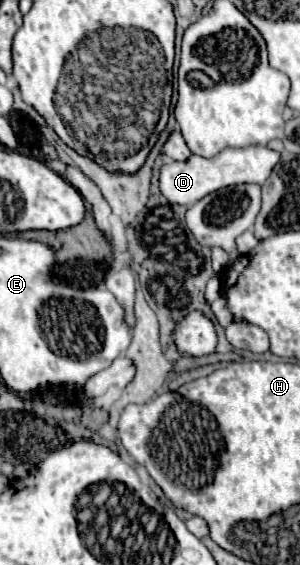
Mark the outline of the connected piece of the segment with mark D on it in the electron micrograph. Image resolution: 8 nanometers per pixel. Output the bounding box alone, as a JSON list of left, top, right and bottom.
[159,146,281,206]

